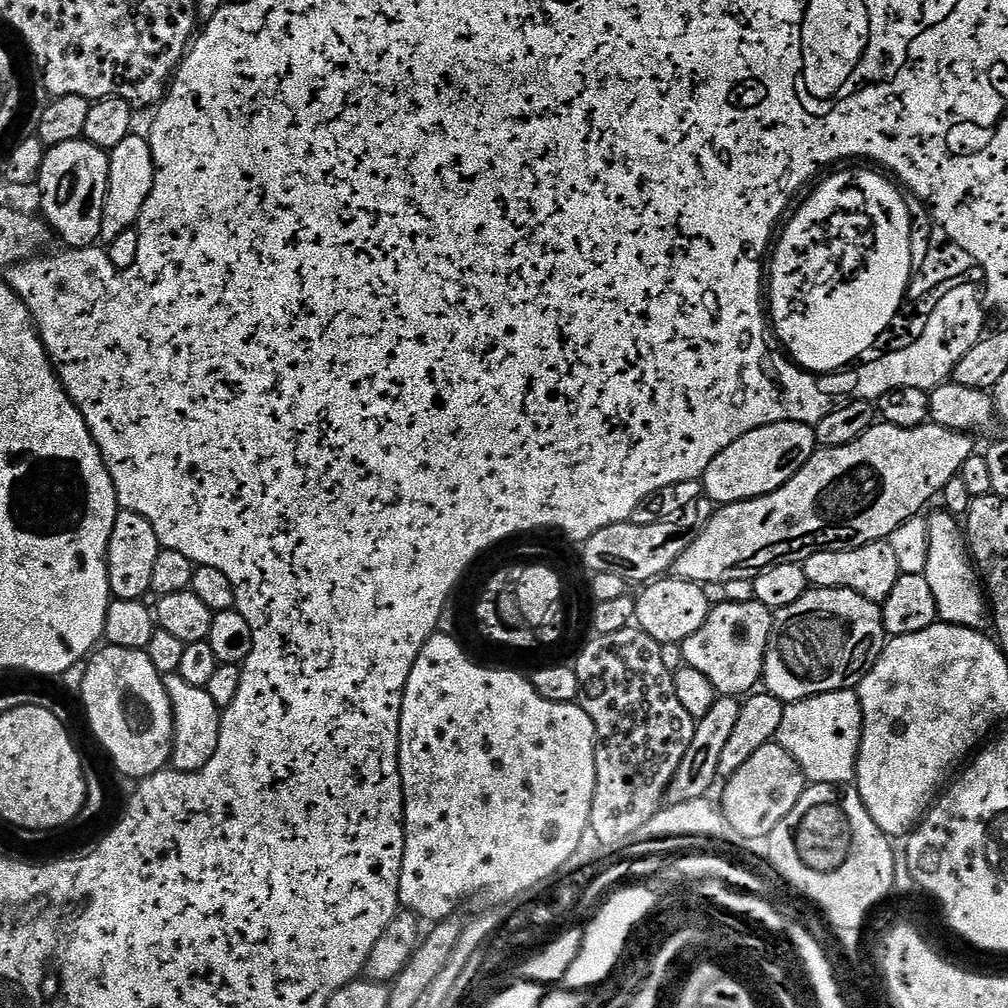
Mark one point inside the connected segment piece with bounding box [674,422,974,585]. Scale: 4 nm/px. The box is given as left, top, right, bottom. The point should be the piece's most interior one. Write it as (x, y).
(845, 497)

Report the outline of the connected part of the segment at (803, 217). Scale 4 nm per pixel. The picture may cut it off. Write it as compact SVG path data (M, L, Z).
M868 172L836 176L824 188L813 187L810 194L812 197L791 213L792 221L790 216L783 225L784 233L782 228L770 256L770 324L780 324L780 336L788 340L788 348L808 368L836 368L836 364L844 364L844 360L852 360L856 352L868 348L872 336L900 304L910 262L908 212L904 212L900 196L880 176L868 176Z

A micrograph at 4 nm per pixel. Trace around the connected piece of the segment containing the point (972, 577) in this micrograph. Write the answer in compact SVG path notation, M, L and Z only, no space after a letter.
M936 512L927 517L930 534L930 554L926 554L924 577L930 582L934 593L937 617L945 624L973 628L976 632L991 629L994 617L989 597L982 583L982 577L972 563L968 551L968 538L965 529L948 512Z

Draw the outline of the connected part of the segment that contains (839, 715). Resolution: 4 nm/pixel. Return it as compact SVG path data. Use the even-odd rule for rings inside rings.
M852 690L827 692L787 705L776 740L798 762L805 781L848 786L856 779L856 759L863 729L864 715L859 695Z

